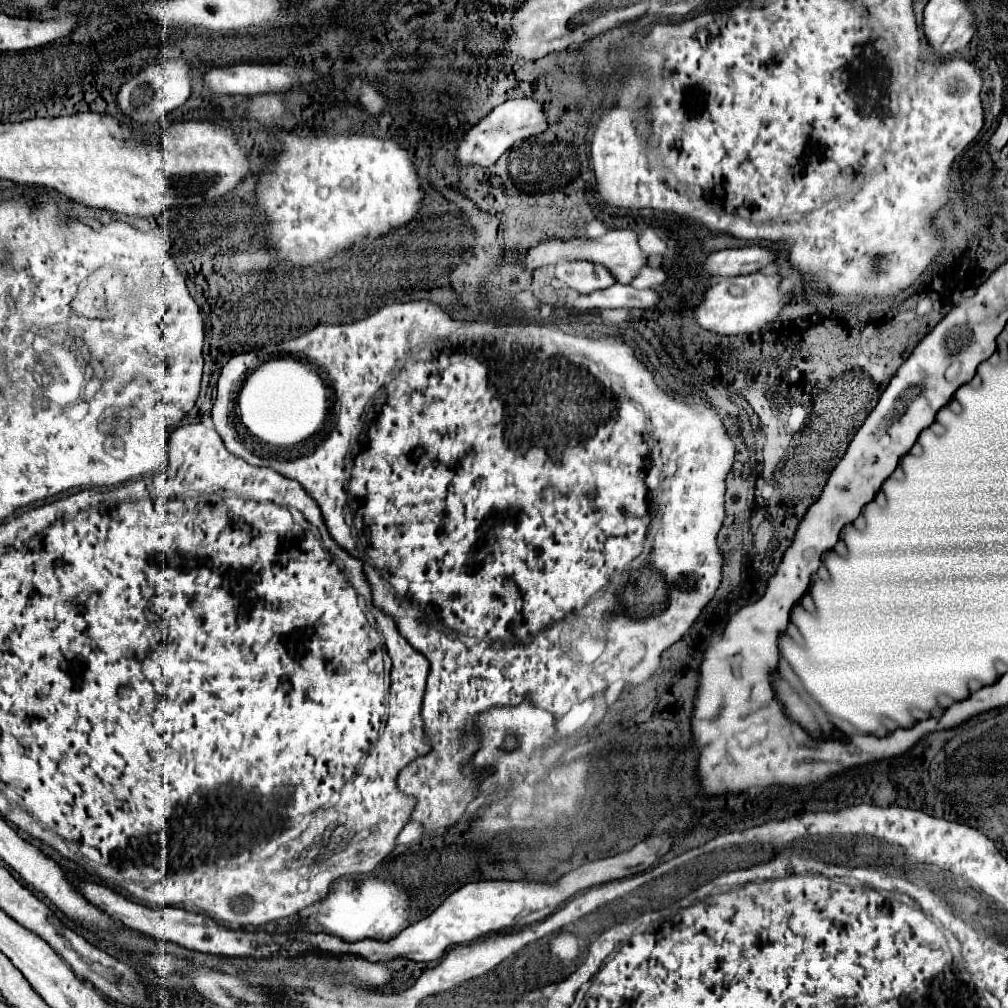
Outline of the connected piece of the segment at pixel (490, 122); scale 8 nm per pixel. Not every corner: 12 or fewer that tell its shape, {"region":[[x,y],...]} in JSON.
{"region":[[532,97],[498,105],[460,141],[456,157],[494,165],[516,141],[548,129]]}

